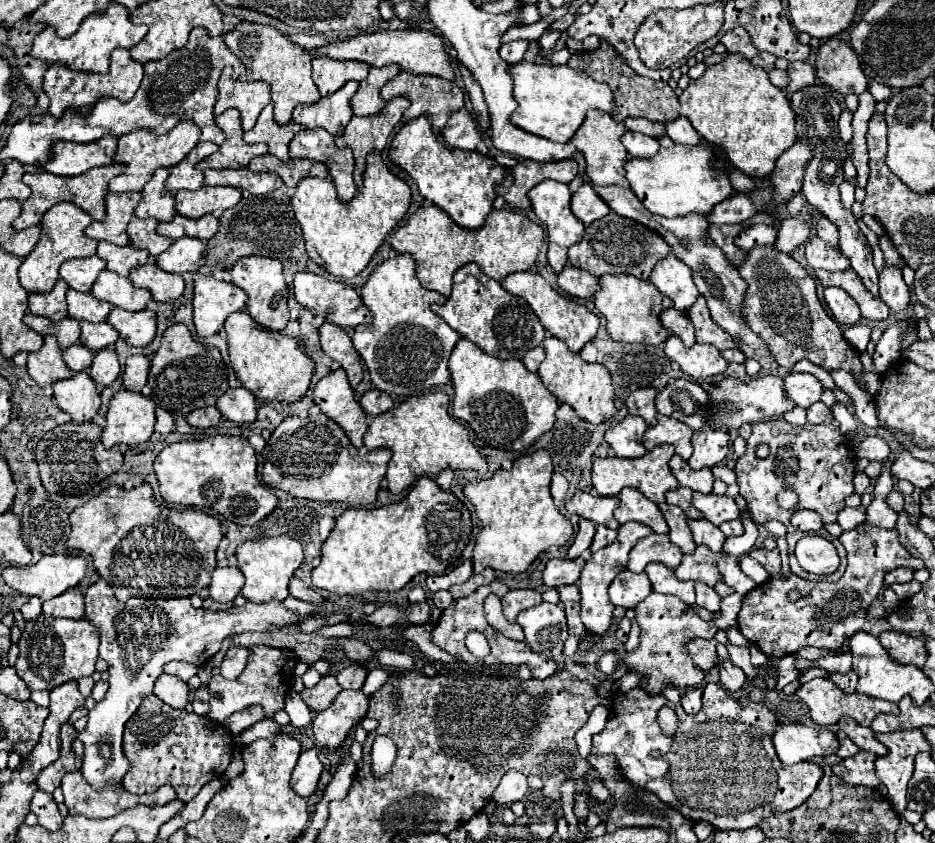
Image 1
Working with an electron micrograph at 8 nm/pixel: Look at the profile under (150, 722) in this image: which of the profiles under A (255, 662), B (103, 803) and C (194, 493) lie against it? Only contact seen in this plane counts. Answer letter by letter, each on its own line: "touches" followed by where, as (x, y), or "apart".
A: touches (214, 720)
B: touches (150, 792)
C: apart

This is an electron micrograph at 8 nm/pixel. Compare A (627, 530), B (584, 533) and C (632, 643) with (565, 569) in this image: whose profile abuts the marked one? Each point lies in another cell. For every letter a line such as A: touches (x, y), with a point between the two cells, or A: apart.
A: touches (581, 569)
B: touches (575, 558)
C: apart

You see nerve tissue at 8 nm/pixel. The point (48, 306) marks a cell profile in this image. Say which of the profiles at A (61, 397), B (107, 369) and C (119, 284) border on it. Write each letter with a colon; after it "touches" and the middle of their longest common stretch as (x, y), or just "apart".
A: apart
B: apart
C: apart

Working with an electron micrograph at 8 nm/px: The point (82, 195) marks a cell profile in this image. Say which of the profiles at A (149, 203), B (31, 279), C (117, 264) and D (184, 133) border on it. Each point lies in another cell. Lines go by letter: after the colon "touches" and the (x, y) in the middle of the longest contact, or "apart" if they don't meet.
A: apart
B: touches (69, 202)
C: apart
D: touches (117, 175)

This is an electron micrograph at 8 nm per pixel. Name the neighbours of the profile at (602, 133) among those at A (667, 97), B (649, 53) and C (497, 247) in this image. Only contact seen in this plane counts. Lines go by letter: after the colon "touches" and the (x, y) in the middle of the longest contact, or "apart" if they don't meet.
A: touches (615, 119)
B: apart
C: apart

